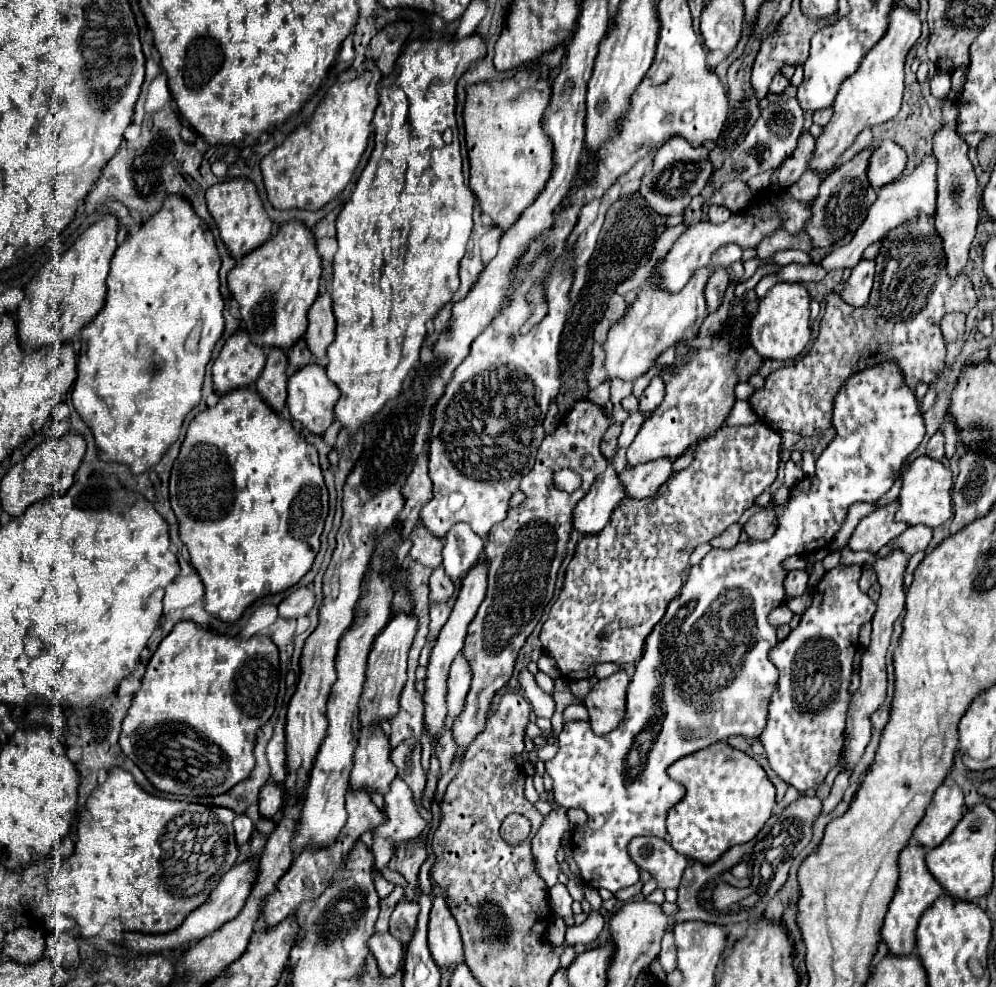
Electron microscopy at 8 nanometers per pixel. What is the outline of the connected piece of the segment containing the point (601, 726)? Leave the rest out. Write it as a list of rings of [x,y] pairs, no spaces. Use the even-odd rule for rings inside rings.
[[[615,673],[607,679],[601,679],[583,699],[595,735],[605,735],[617,729],[625,719],[629,681],[629,673]]]

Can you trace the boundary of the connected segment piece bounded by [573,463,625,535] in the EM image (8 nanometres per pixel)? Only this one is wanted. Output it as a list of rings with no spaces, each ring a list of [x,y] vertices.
[[[609,463],[605,473],[595,479],[589,493],[577,503],[573,511],[575,529],[581,535],[599,533],[607,525],[611,511],[619,505],[623,497],[625,497],[625,487],[621,485],[617,471]]]

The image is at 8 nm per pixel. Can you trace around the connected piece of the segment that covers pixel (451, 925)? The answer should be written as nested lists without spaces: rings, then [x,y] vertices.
[[[445,897],[433,899],[433,909],[429,915],[429,949],[441,971],[455,969],[465,961],[461,935],[445,905]]]

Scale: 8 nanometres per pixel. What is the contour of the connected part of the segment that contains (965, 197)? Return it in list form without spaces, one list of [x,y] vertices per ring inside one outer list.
[[[941,101],[943,127],[933,135],[933,153],[939,161],[937,169],[937,213],[935,213],[935,229],[943,241],[943,251],[947,259],[947,275],[949,279],[957,279],[969,259],[969,247],[975,239],[975,229],[979,223],[979,187],[973,163],[969,159],[969,143],[955,129],[955,113],[953,101]]]

